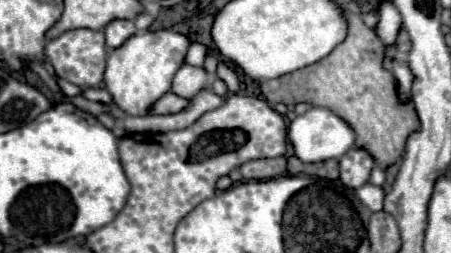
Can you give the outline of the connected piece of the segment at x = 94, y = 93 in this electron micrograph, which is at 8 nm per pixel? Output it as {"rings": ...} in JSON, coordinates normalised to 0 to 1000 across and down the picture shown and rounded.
{"rings":[[[182,348],[182,379],[208,403],[226,403],[226,411],[248,411],[248,379],[239,372],[235,348]]]}

